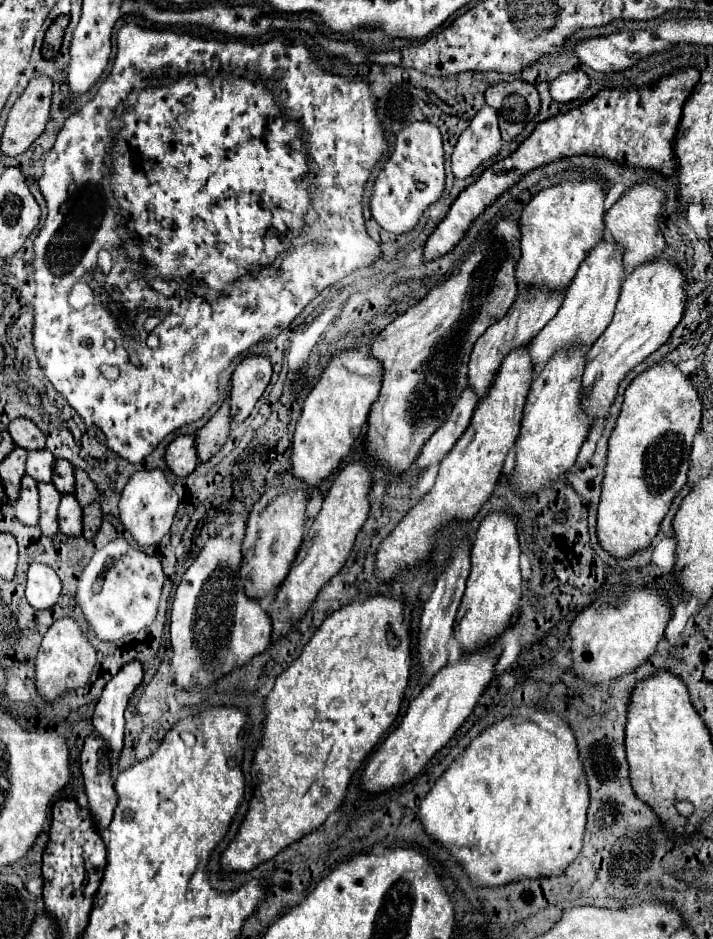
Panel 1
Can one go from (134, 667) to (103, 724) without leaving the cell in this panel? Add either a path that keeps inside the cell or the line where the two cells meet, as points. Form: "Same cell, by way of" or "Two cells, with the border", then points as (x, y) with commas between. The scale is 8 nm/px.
Same cell, by way of (114, 694), (110, 703), (104, 724)

